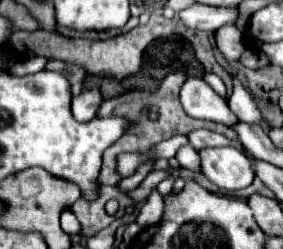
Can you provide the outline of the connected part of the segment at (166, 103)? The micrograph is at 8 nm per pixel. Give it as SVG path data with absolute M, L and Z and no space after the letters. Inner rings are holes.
M175 72L175 74L169 74L155 92L131 90L127 94L111 98L111 100L107 100L99 106L97 118L119 116L119 118L127 120L125 134L113 146L109 146L103 154L103 166L101 166L101 172L99 172L99 178L97 178L99 186L105 186L105 184L115 186L121 180L121 176L115 172L115 158L121 152L145 152L155 142L167 140L167 138L177 136L177 134L189 134L191 130L197 130L197 128L207 128L207 130L213 130L213 132L219 132L223 136L227 136L229 140L235 140L235 132L229 126L207 122L207 120L195 120L195 118L191 118L183 112L183 108L179 106L179 90L181 90L183 82L185 82L185 74Z

